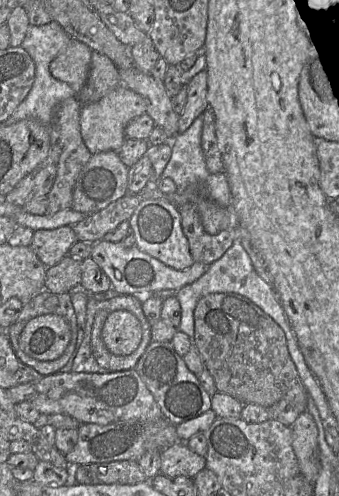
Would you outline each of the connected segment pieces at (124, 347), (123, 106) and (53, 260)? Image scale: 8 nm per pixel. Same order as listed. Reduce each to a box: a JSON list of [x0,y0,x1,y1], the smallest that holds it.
[[103,311,142,356],[80,87,146,154],[30,226,78,267]]

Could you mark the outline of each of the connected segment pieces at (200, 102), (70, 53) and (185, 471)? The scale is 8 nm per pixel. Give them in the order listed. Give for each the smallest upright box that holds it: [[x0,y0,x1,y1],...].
[[178,71,209,134],[50,39,92,97],[160,441,206,478]]

